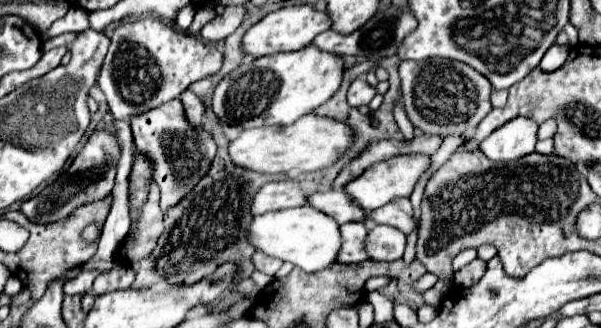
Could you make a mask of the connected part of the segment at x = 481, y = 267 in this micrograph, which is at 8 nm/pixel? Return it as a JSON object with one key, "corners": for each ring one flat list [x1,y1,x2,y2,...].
{"corners":[[481,259,471,261,463,269,455,271,455,285,457,287,471,287,473,283,477,283,477,279,481,279,481,275,485,273,485,269,487,269,485,261,481,261]]}

